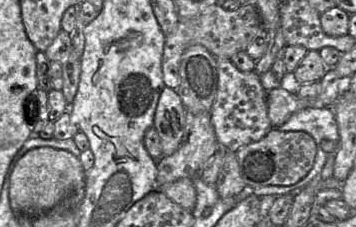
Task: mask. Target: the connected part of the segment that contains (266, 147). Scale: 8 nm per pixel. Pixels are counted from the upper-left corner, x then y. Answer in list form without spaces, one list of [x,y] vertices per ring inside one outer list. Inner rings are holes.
[[[272,128],[262,139],[250,143],[237,154],[241,175],[247,189],[263,186],[289,186],[303,179],[314,165],[316,143],[305,131],[283,132]]]

